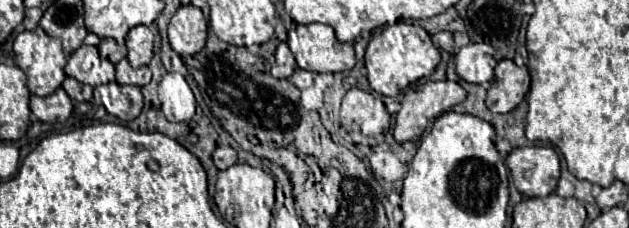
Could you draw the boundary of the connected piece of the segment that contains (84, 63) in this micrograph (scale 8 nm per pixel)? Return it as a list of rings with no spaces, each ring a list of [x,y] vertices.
[[[80,46],[80,48],[78,48],[78,50],[76,50],[76,52],[74,52],[74,54],[72,54],[72,56],[70,56],[70,60],[68,60],[68,64],[66,64],[66,68],[64,68],[64,70],[66,70],[66,74],[68,74],[68,76],[70,76],[70,78],[76,78],[76,80],[78,80],[78,82],[82,82],[82,84],[86,84],[86,85],[90,85],[92,87],[96,87],[96,86],[99,86],[99,85],[102,85],[100,84],[100,74],[98,74],[98,72],[100,72],[100,60],[102,60],[102,62],[104,62],[104,64],[110,64],[110,66],[112,66],[112,68],[114,68],[114,70],[112,70],[112,76],[114,76],[114,80],[110,80],[110,82],[112,81],[116,81],[116,72],[115,72],[115,67],[114,64],[112,64],[108,59],[101,59],[100,56],[98,56],[98,48],[96,48],[96,46]]]

